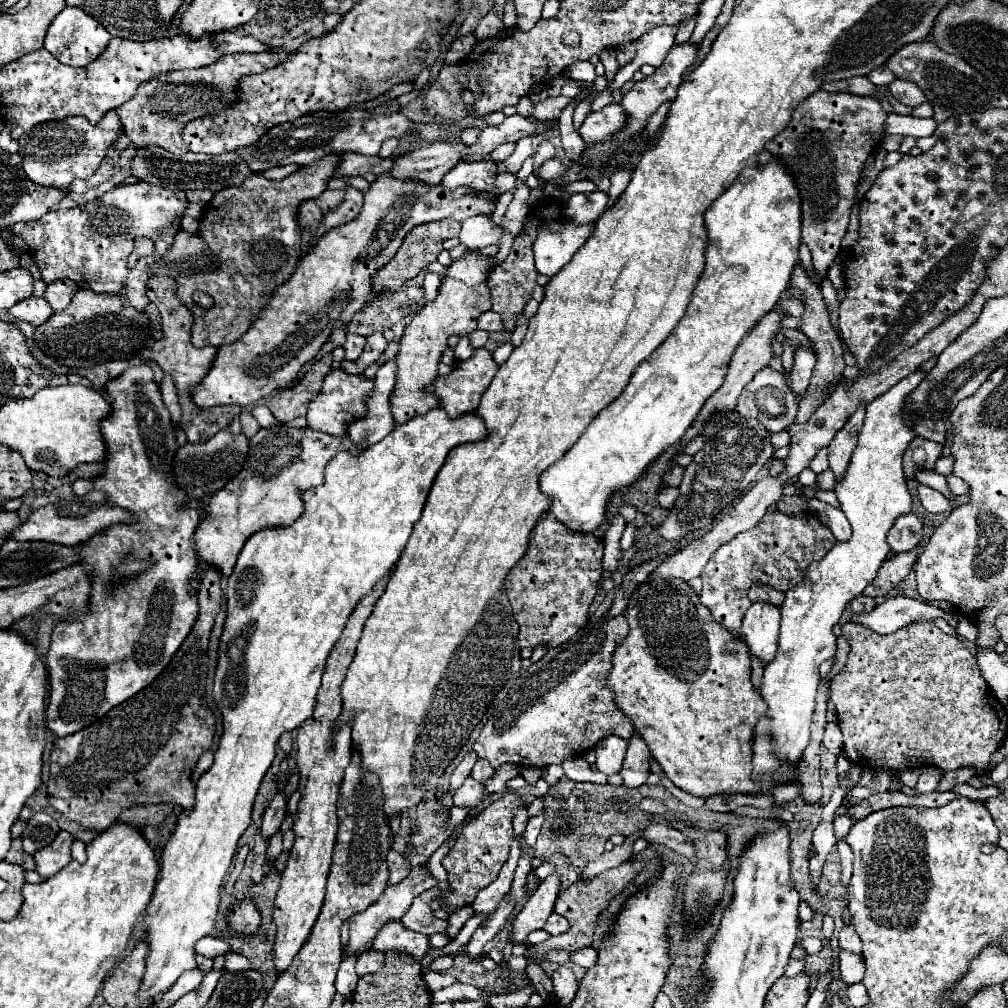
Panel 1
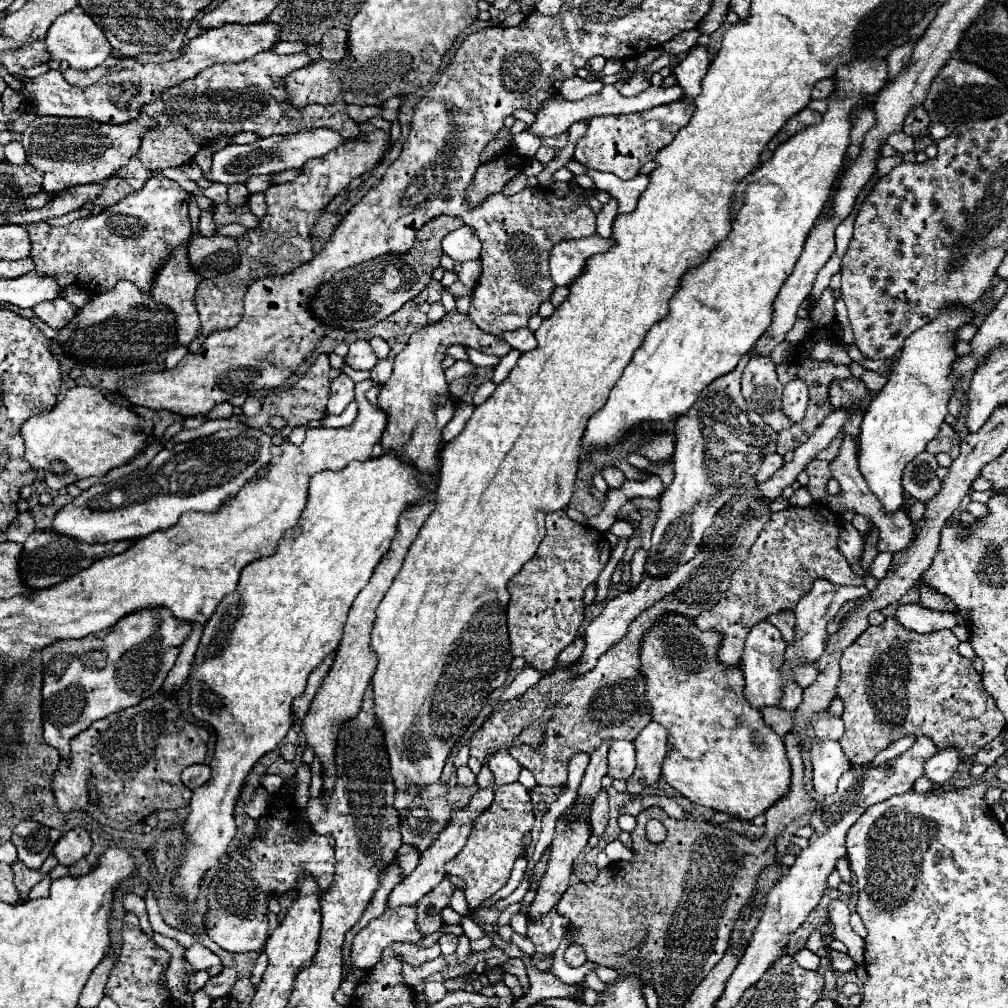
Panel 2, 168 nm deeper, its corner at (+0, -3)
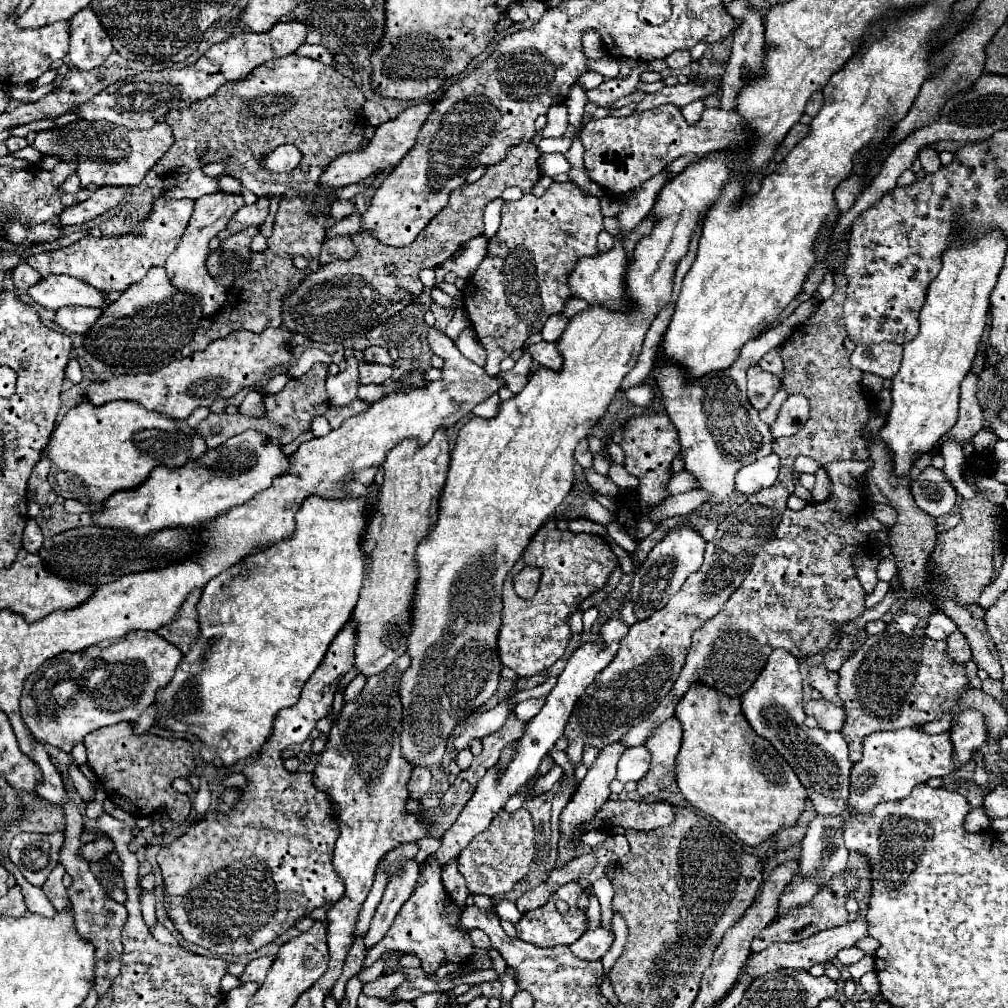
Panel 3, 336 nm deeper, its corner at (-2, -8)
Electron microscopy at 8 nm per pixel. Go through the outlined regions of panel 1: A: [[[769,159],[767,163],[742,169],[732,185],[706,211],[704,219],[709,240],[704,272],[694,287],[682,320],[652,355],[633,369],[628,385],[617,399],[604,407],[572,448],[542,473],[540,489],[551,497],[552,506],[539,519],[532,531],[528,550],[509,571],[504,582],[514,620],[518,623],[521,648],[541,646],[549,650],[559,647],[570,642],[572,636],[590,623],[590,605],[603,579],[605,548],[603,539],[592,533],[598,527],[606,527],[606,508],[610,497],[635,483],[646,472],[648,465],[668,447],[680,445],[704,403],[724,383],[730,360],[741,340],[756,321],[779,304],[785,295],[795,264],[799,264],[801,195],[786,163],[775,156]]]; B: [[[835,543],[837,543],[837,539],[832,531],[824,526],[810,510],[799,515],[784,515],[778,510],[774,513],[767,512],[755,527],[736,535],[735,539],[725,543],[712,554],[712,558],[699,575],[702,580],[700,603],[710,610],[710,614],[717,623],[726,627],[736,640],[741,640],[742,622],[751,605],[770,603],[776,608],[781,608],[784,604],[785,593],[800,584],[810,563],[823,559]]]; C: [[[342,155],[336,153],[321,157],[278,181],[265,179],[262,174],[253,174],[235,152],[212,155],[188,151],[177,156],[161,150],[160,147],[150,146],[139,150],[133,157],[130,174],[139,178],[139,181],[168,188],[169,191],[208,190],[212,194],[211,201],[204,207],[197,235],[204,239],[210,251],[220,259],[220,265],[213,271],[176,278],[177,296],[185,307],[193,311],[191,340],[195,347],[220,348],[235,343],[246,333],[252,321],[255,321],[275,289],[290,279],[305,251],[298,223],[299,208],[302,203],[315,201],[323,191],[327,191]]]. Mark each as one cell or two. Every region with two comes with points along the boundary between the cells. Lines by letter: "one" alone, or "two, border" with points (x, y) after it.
A: two, border (548, 512), (573, 530), (591, 533)
B: two, border (784, 593), (772, 586), (755, 584), (747, 593), (749, 600), (753, 603)
C: two, border (253, 174), (248, 175), (240, 183), (224, 186), (212, 195)

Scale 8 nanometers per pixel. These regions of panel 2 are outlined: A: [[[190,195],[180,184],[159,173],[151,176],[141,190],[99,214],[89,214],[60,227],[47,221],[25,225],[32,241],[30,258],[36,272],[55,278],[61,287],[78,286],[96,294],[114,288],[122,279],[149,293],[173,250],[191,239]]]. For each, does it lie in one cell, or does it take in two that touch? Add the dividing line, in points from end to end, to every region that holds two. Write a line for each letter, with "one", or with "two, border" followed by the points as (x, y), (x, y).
A: one

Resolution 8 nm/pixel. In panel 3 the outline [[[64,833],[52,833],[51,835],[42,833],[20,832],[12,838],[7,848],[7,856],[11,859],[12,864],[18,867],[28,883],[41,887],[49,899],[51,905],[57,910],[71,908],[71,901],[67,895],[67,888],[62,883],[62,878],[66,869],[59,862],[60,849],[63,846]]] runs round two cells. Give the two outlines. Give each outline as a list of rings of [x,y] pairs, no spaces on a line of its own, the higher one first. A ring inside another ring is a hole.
[[[20,832],[12,838],[7,848],[7,856],[18,867],[28,883],[42,887],[59,862],[64,833]]]
[[[58,862],[54,870],[51,871],[50,876],[48,876],[46,884],[41,887],[57,912],[65,910],[66,908],[71,908],[71,901],[67,895],[67,888],[64,887],[65,885],[62,883],[62,878],[65,873],[65,867]]]

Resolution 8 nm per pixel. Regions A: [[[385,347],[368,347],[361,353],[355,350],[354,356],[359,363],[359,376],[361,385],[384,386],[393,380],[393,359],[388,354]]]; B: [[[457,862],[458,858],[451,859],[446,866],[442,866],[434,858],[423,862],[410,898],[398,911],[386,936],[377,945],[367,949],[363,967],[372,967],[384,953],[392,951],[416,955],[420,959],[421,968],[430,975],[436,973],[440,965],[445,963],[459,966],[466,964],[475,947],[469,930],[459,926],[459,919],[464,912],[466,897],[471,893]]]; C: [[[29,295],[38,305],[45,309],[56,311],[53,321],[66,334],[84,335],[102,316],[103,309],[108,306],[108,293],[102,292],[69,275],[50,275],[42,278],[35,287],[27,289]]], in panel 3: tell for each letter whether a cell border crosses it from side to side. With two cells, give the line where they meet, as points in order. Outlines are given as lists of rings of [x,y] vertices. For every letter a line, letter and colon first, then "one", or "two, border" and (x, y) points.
A: two, border (362, 353), (362, 359), (365, 362), (376, 362), (390, 366)
B: two, border (443, 866), (440, 877), (446, 893), (457, 904), (464, 907)
C: two, border (102, 310), (99, 307), (66, 305), (61, 306), (56, 311)

